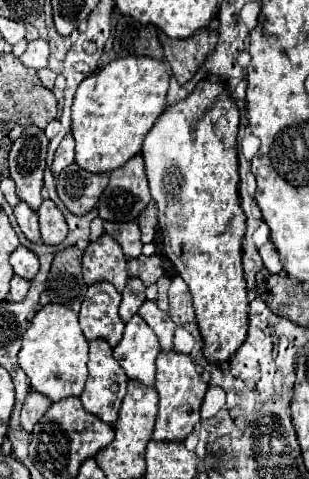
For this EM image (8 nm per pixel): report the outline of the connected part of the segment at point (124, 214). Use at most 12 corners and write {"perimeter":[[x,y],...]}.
{"perimeter":[[144,157],[110,173],[98,211],[132,221],[150,201]]}

